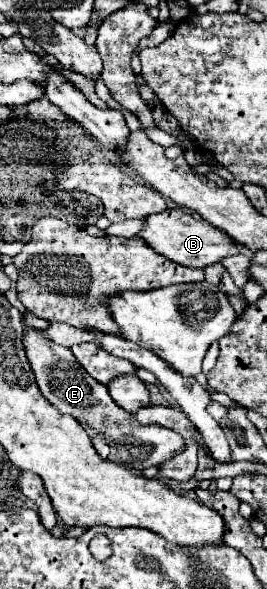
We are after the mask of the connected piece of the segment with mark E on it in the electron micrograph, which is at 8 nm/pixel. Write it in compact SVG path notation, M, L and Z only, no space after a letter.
M25 331L23 343L27 349L27 359L31 363L31 369L35 373L35 381L43 397L59 413L73 415L81 425L93 429L97 435L103 435L107 441L113 441L121 463L131 465L137 471L143 471L147 467L169 461L171 457L183 451L185 441L175 431L159 425L141 425L135 421L131 413L119 409L119 405L115 405L115 401L111 399L109 389L105 385L99 385L99 381L89 377L87 371L79 367L69 347L57 345L37 331Z

